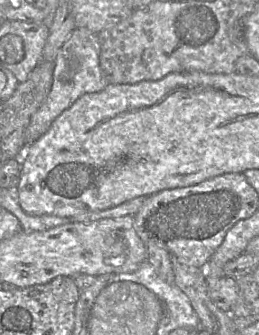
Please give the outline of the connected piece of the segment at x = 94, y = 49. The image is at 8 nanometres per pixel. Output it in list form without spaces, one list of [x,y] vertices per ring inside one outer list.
[[[75,28],[62,45],[54,60],[53,82],[51,90],[40,108],[32,115],[25,131],[26,147],[40,138],[52,122],[79,97],[86,93],[102,91],[108,81],[100,67],[100,44],[97,34],[81,28]]]

